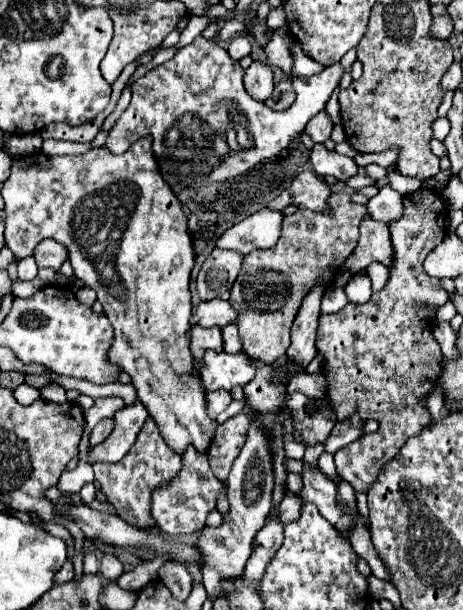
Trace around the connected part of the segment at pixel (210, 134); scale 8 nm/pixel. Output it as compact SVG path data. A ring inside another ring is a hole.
M197 36L191 44L181 48L171 60L155 66L145 76L141 76L131 86L131 104L121 114L121 118L115 122L115 126L109 130L105 146L113 154L123 154L131 144L135 144L139 138L151 134L153 136L153 152L159 160L159 170L163 174L163 180L171 188L199 188L211 182L235 178L249 168L253 168L257 162L267 160L271 156L277 156L297 134L303 132L305 124L325 110L325 104L335 90L335 86L341 80L341 66L339 62L333 66L323 68L323 72L309 76L309 78L295 78L295 92L297 98L291 108L283 112L275 112L267 108L263 102L253 100L247 90L243 88L243 68L239 66L239 60L231 60L229 52L221 48L215 40L207 40L203 36Z

